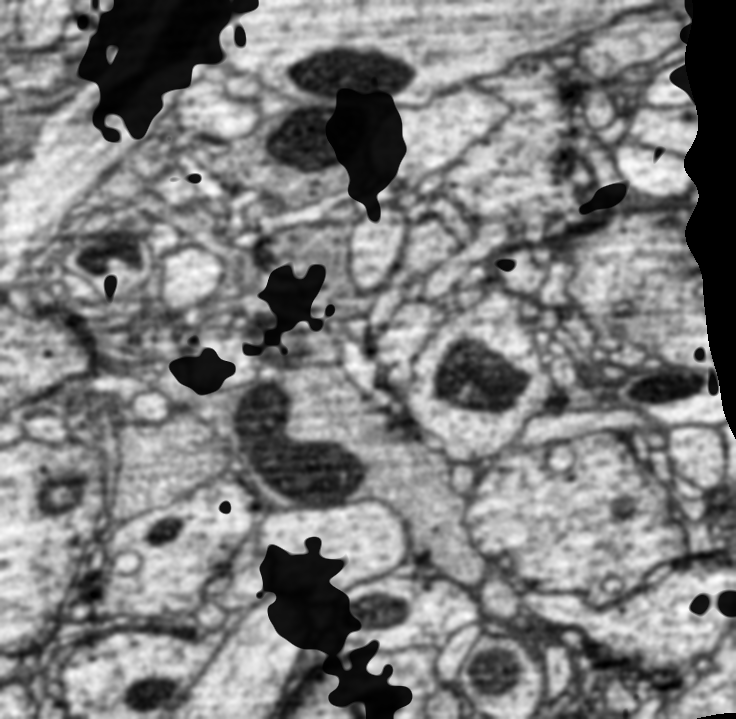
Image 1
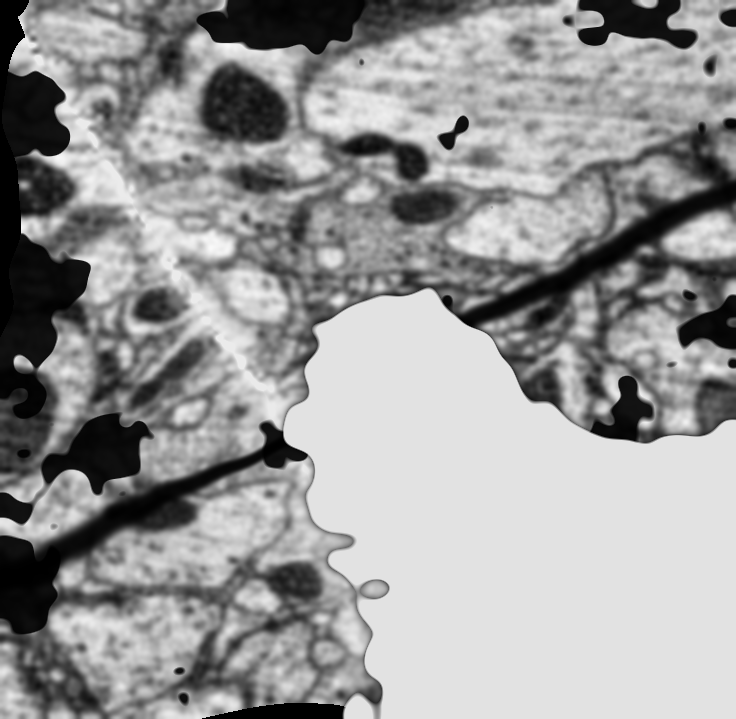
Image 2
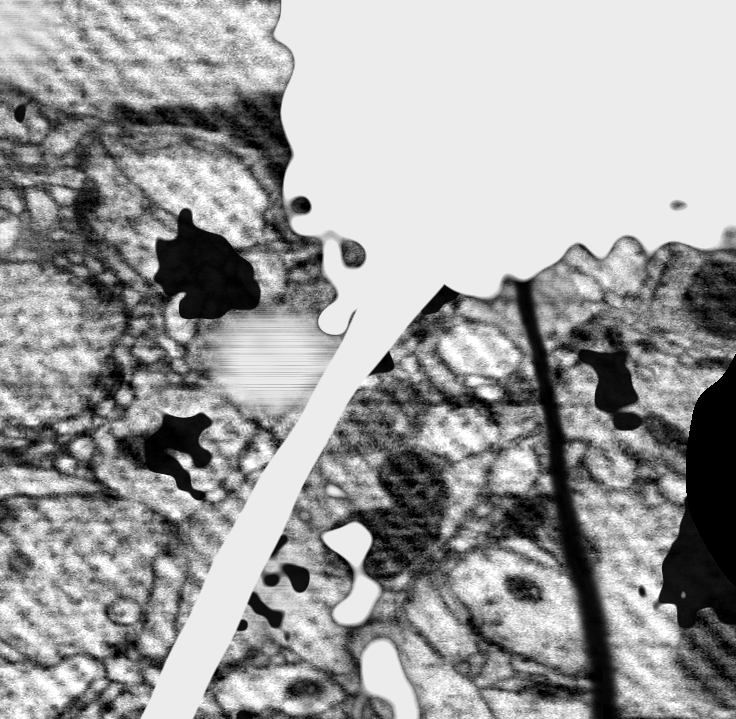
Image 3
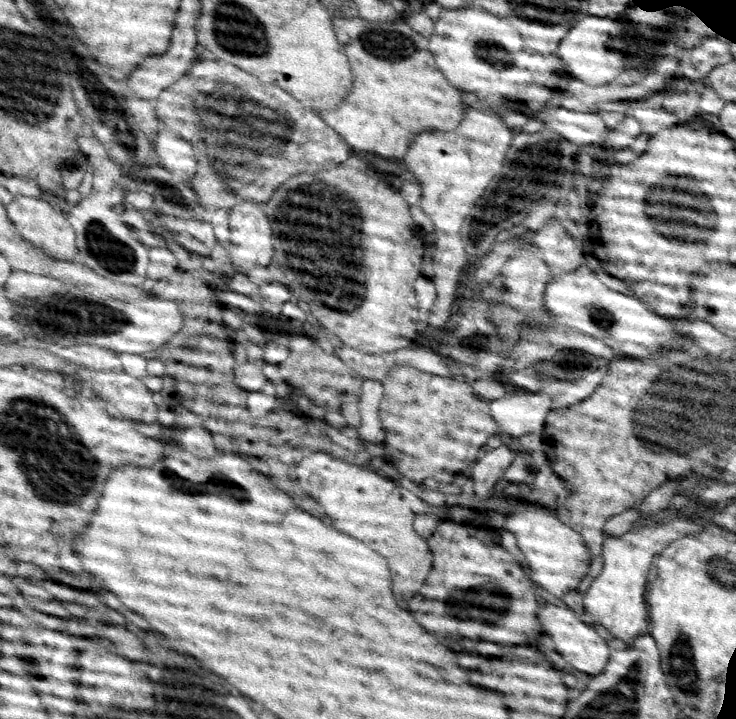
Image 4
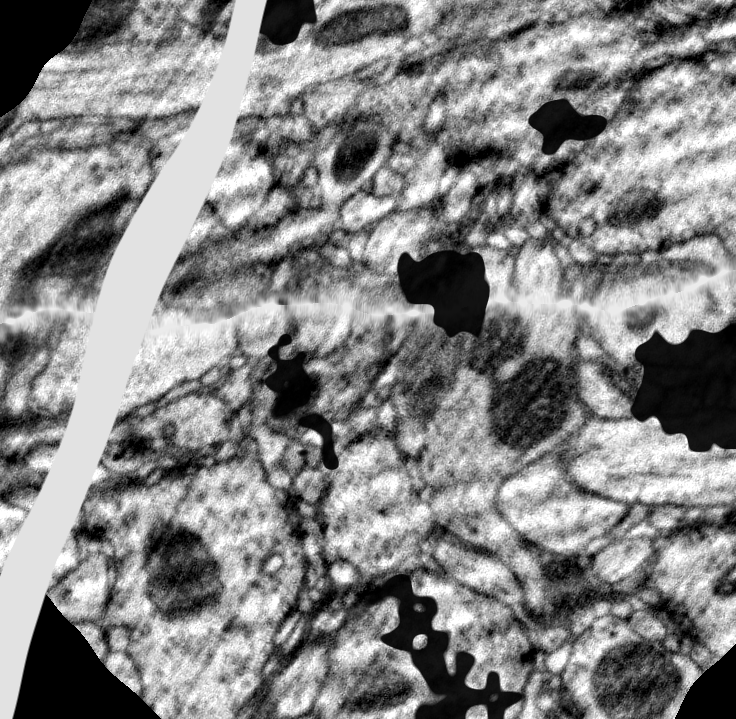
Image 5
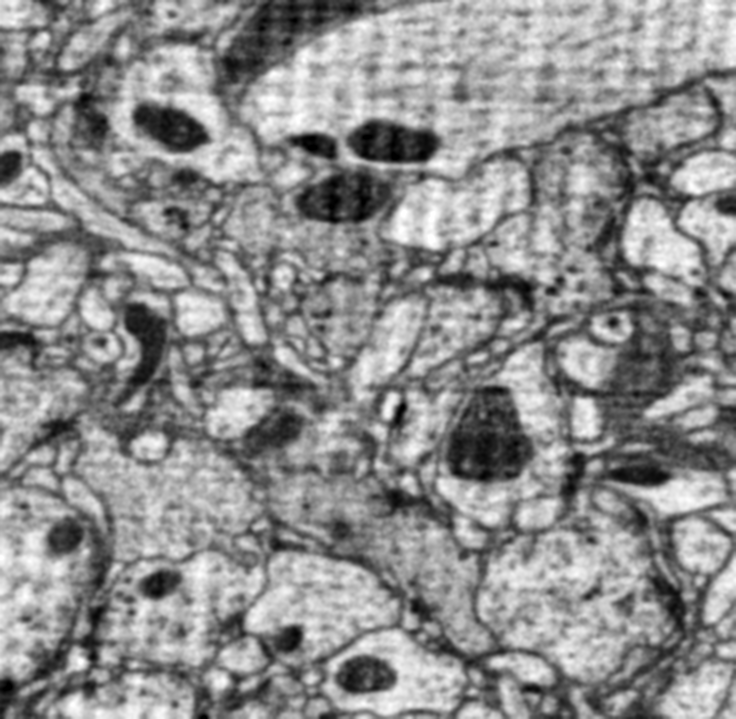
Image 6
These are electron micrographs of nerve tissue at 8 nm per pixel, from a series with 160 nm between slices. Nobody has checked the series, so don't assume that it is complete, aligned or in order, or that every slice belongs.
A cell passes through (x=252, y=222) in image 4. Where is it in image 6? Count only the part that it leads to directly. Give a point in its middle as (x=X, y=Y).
(x=241, y=405)

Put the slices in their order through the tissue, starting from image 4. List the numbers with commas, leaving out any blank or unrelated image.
4, 2, 6, 1, 3, 5

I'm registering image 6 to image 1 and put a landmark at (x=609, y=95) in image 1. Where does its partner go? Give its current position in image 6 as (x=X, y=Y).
(x=655, y=172)

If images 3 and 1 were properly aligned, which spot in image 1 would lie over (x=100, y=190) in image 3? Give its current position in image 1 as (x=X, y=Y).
(x=544, y=118)

